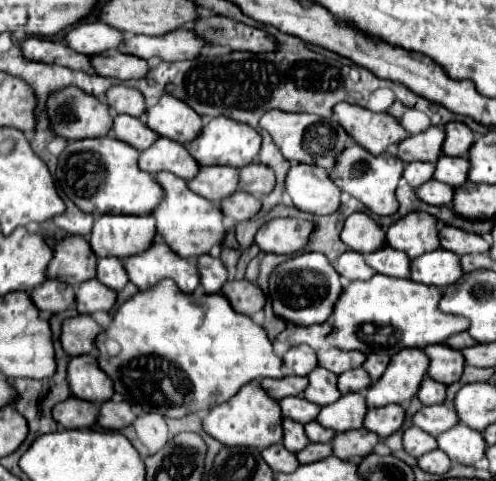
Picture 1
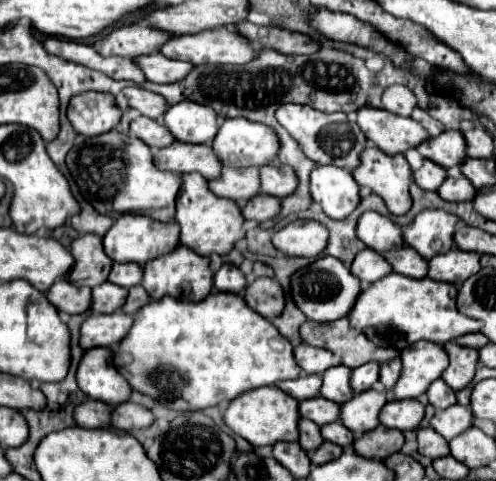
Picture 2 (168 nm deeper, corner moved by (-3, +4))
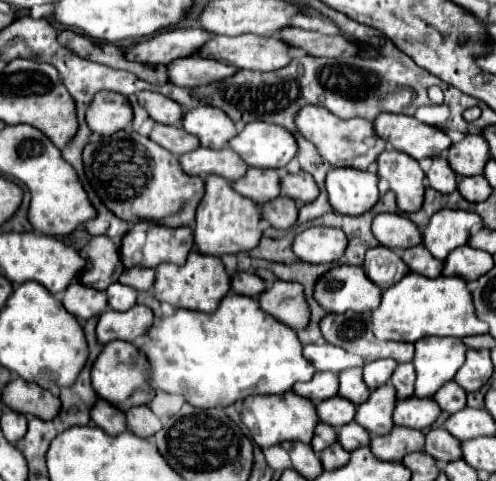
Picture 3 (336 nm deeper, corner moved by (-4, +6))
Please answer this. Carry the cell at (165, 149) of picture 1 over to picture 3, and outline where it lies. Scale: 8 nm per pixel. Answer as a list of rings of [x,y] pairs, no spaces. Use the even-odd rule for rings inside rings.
[[[197,147],[195,151],[181,155],[179,163],[187,175],[205,177],[207,173],[215,173],[227,181],[235,181],[247,171],[245,161],[229,147],[223,149]]]

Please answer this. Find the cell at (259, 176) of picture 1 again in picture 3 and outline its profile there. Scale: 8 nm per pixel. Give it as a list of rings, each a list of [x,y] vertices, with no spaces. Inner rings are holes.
[[[299,171],[281,175],[281,193],[291,199],[299,199],[301,203],[307,203],[319,195],[319,189],[309,173]]]

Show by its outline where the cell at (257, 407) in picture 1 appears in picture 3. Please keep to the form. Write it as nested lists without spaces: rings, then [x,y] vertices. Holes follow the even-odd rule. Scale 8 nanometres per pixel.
[[[287,391],[283,395],[251,395],[251,397],[247,397],[241,407],[241,421],[247,425],[253,441],[261,449],[283,443],[283,441],[309,443],[313,437],[313,427],[317,425],[315,405],[309,399],[299,397],[293,391]]]

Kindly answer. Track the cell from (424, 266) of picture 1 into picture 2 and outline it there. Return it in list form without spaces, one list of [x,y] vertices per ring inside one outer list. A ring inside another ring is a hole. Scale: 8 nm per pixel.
[[[450,249],[448,253],[430,259],[428,277],[446,283],[464,283],[470,275],[480,271],[480,255],[460,249]]]

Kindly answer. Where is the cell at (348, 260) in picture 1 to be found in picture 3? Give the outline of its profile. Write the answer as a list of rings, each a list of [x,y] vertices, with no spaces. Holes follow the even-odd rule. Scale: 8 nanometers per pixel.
[[[381,245],[365,253],[363,269],[373,283],[381,285],[381,289],[385,289],[387,285],[393,285],[403,275],[407,275],[407,267],[403,265],[399,253]]]

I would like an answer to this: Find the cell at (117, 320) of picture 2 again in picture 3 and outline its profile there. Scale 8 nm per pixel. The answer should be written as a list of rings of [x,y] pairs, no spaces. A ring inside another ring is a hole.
[[[135,305],[123,313],[109,309],[99,317],[99,323],[95,329],[97,341],[101,345],[115,339],[135,341],[145,333],[145,329],[151,327],[151,323],[153,323],[153,313],[145,305]]]

